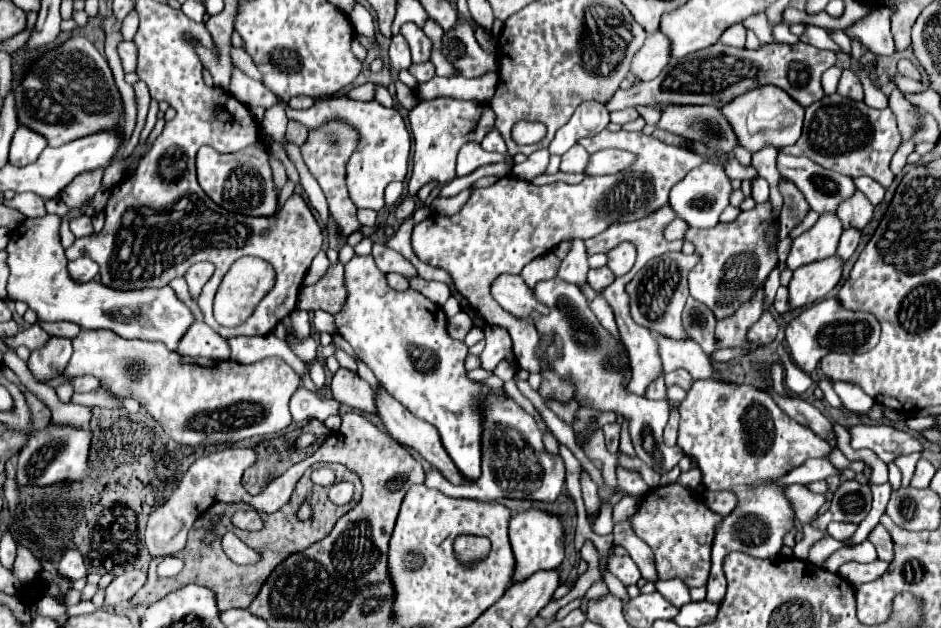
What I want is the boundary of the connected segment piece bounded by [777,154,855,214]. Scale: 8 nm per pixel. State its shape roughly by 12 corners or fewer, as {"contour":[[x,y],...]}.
{"contour":[[777,154],[777,170],[819,214],[855,190],[849,176],[803,156]]}

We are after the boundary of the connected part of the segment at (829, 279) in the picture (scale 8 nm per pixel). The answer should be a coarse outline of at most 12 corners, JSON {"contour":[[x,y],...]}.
{"contour":[[833,254],[797,268],[789,282],[791,308],[825,298],[845,262]]}

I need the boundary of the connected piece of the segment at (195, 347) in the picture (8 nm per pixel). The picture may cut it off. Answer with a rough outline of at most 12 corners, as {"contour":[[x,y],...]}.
{"contour":[[195,322],[179,340],[177,354],[229,360],[227,342]]}

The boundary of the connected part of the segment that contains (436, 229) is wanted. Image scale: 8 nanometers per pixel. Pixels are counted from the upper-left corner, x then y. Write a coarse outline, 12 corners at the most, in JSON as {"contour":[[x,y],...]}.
{"contour":[[643,132],[581,138],[633,168],[577,186],[503,176],[413,228],[519,368],[539,334],[491,296],[499,274],[667,204],[701,156]]}

